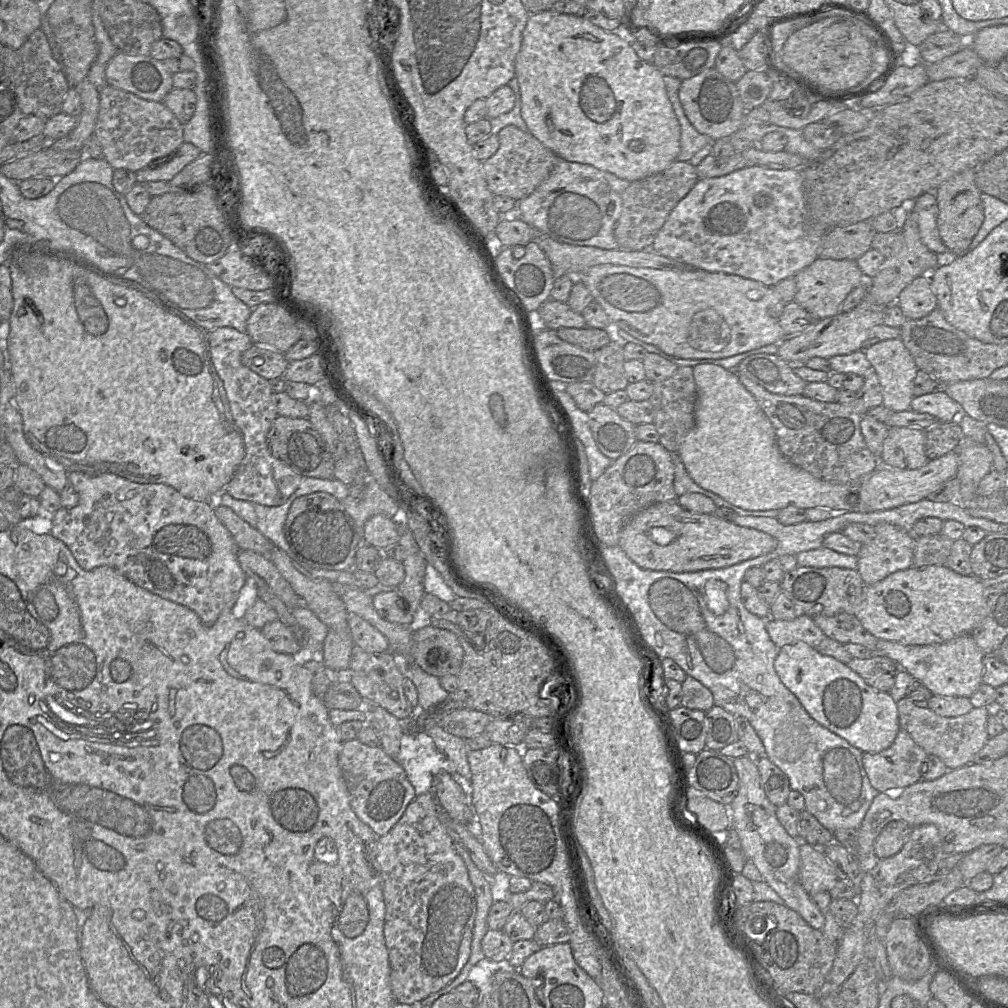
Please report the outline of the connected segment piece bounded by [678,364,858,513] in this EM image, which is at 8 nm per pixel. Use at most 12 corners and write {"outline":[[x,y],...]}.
{"outline":[[693,367],[692,480],[750,511],[852,512],[780,452],[738,373]]}

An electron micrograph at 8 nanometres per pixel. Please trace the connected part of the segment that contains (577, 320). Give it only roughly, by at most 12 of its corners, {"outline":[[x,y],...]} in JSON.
{"outline":[[549,299],[537,311],[547,329],[587,327],[582,314]]}

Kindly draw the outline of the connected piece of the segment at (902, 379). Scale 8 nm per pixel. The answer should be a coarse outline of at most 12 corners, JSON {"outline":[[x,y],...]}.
{"outline":[[901,338],[864,353],[878,376],[882,405],[910,409],[919,369]]}

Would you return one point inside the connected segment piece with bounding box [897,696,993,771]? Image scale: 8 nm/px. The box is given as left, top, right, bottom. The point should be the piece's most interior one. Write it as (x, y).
(955, 740)

